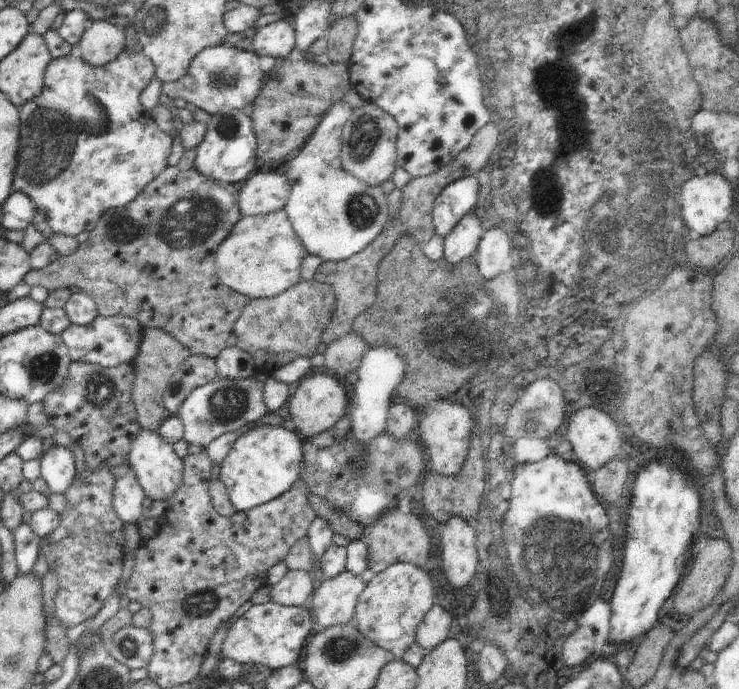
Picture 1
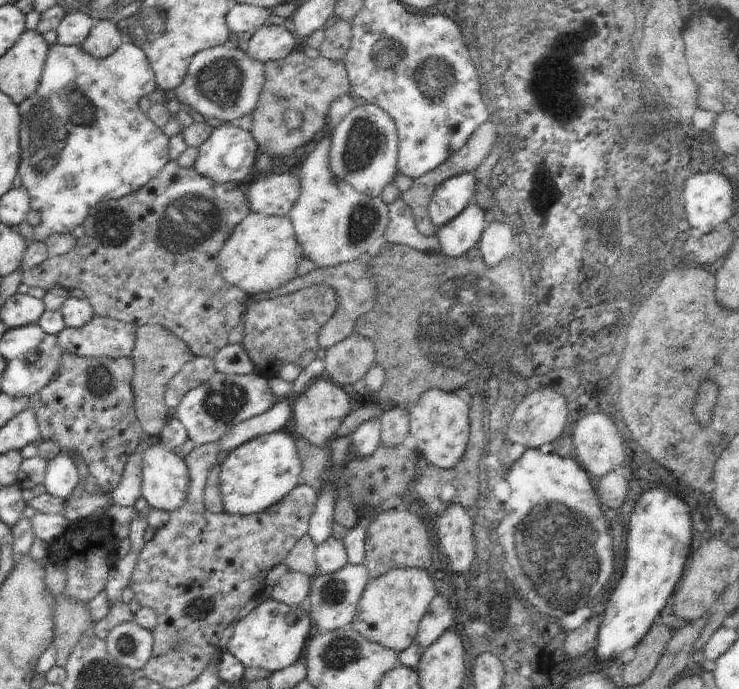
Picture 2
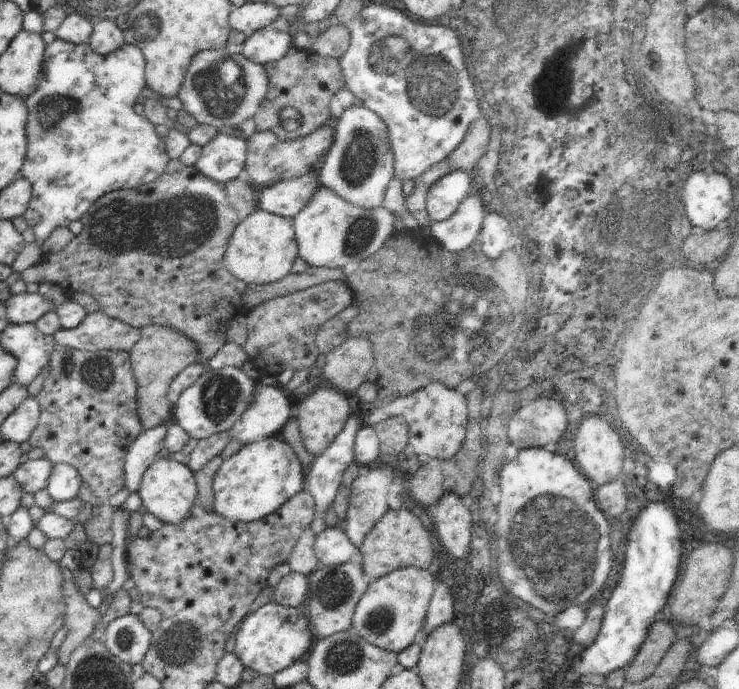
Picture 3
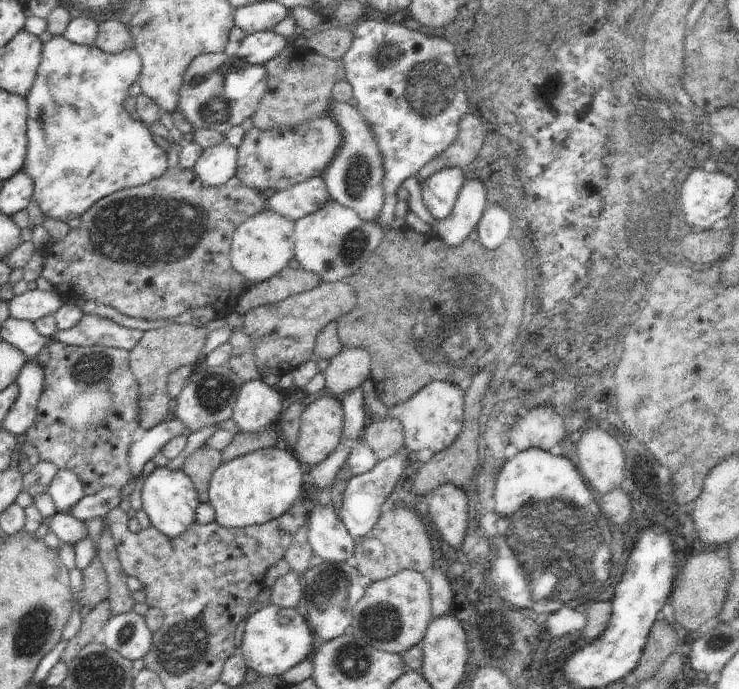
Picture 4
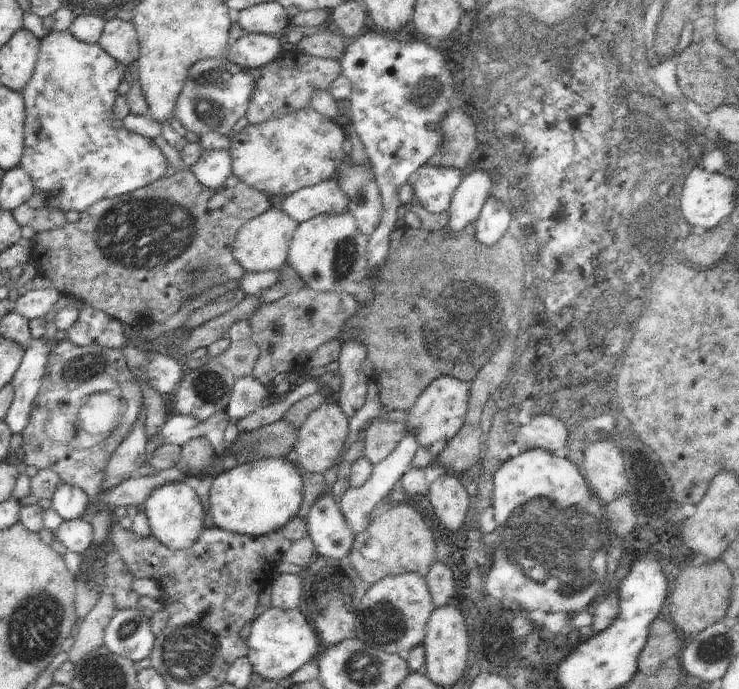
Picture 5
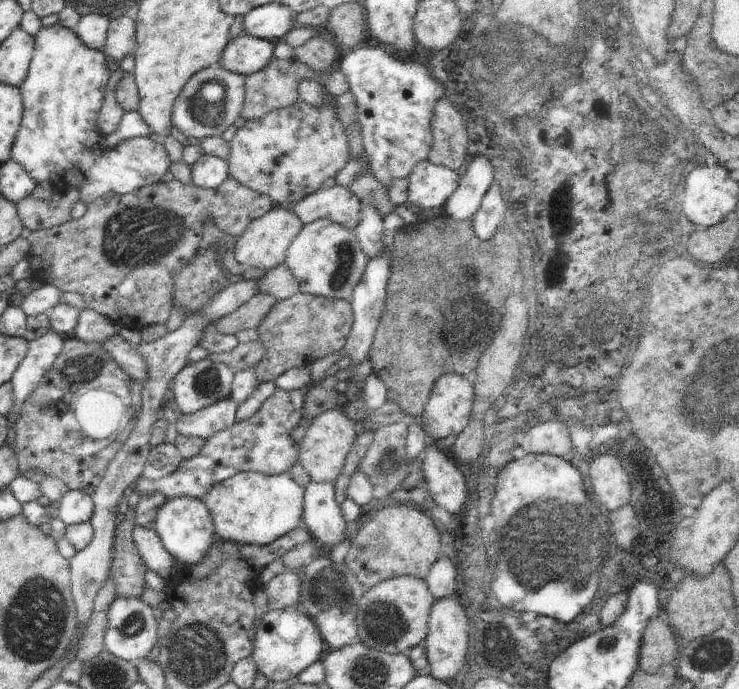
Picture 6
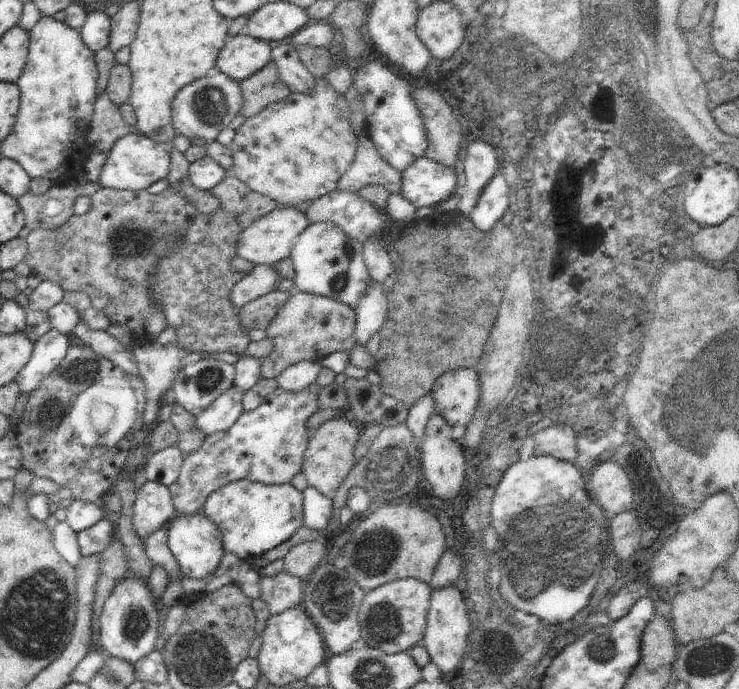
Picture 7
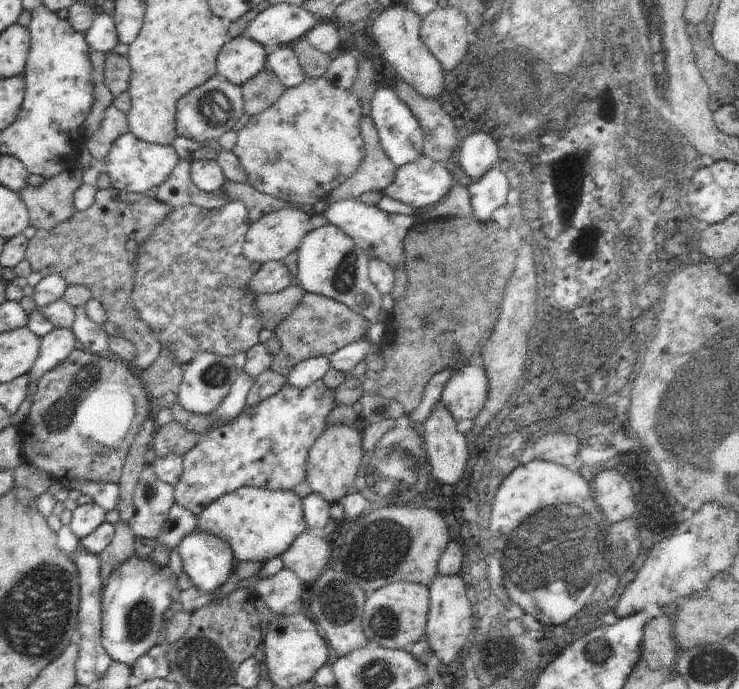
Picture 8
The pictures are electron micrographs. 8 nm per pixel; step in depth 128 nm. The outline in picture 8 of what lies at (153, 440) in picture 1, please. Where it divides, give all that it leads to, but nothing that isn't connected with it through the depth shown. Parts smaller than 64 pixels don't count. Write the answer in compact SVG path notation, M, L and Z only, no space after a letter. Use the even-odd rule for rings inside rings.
M210 532L186 534L176 546L182 568L202 594L212 594L231 580L234 554L231 547Z

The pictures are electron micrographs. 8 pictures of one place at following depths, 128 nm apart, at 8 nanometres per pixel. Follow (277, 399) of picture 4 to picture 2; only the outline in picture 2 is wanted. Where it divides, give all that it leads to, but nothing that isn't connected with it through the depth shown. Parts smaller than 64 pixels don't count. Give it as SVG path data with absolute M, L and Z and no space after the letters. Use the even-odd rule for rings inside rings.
M283 398L265 413L253 416L231 428L221 439L221 451L230 452L249 440L274 431L282 431L286 422L293 416L290 404Z

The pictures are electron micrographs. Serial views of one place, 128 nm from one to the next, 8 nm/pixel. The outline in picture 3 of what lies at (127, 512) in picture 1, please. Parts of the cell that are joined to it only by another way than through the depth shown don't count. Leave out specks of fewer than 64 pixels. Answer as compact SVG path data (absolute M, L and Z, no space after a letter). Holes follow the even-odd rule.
M159 424L141 432L130 445L125 458L125 487L136 492L143 481L146 469L163 454L164 439L170 426Z

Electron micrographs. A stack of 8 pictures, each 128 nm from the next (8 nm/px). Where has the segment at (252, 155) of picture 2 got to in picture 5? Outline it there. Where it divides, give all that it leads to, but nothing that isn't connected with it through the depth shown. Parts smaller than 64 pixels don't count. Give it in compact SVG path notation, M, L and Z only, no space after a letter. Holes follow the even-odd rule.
M205 150L190 170L206 188L217 189L233 174L229 150Z

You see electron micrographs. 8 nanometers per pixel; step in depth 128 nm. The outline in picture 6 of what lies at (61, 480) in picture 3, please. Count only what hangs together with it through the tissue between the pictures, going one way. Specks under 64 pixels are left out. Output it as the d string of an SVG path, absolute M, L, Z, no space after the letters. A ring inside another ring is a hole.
M68 490L62 498L57 522L63 526L81 524L90 521L94 511L94 502L90 495L82 490Z

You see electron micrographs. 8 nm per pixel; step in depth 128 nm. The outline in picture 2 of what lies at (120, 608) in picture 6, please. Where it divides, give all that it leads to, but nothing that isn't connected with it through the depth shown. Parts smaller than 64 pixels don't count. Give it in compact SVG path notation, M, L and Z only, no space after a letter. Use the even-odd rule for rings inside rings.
M134 620L115 626L106 640L110 656L122 666L130 667L134 671L146 666L154 646L153 632L142 628Z

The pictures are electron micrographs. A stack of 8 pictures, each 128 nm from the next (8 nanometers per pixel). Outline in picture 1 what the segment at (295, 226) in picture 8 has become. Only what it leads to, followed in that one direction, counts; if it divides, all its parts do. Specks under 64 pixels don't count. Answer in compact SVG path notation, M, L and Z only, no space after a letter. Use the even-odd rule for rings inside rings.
M284 209L267 215L241 217L217 250L219 281L251 299L273 297L300 282L300 264L308 251L294 232Z

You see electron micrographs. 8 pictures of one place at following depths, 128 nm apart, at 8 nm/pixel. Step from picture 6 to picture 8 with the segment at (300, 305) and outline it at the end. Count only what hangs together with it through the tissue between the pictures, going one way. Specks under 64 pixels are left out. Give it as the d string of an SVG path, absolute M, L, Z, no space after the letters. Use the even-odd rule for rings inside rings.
M306 293L290 312L290 316L280 322L273 331L282 342L282 350L272 358L270 370L287 376L302 360L324 355L330 357L334 352L367 338L371 325L364 316L356 314L342 302L323 295Z

